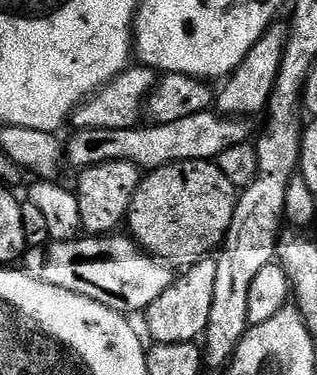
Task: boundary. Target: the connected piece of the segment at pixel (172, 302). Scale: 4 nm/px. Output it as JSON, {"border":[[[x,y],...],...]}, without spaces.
{"border":[[[207,257],[196,266],[186,271],[186,278],[174,281],[169,289],[165,290],[159,300],[150,304],[147,311],[149,317],[149,334],[158,346],[171,346],[184,342],[196,343],[204,335],[211,320],[211,304],[215,292],[217,279],[217,262]]]}

